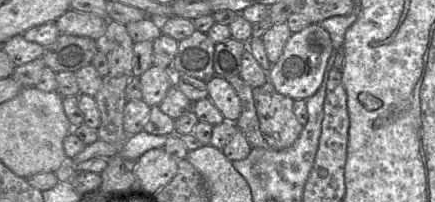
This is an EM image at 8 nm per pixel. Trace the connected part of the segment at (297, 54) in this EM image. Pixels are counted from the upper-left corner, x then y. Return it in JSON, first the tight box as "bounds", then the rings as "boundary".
{"bounds":[268,23,332,100],"boundary":[[[311,23],[300,32],[292,33],[280,58],[275,64],[271,65],[268,80],[273,84],[277,92],[293,100],[306,100],[320,88],[332,50],[332,41],[328,31],[319,23]]]}

